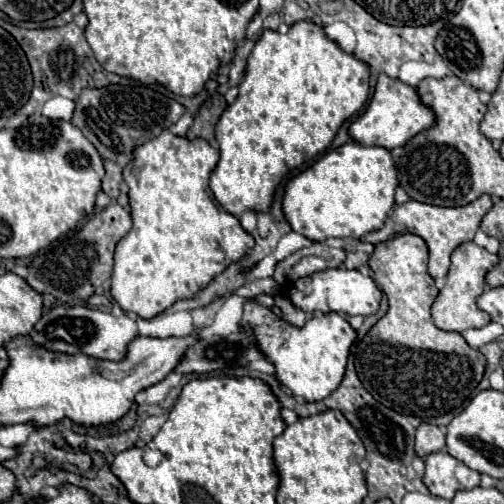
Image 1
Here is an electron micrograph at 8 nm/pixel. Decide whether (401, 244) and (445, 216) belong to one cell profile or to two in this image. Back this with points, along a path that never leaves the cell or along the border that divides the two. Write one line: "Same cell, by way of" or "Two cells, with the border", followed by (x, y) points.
Two cells, with the border (374, 245), (388, 241), (388, 239), (402, 233), (413, 233), (418, 235), (418, 237), (422, 237), (429, 249), (428, 273), (435, 279)

